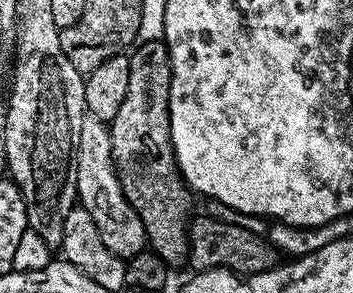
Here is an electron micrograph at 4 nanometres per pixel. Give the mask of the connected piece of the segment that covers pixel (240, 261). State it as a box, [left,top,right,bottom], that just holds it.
[188,217,278,275]

